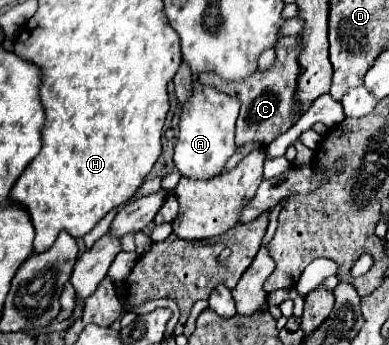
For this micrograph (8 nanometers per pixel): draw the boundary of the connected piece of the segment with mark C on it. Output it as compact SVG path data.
M284 36L278 46L276 46L276 64L268 72L256 72L248 80L240 84L228 84L222 78L216 78L216 74L202 74L198 80L202 84L212 84L216 90L236 96L240 102L240 116L236 122L236 144L258 144L258 146L268 146L272 140L292 128L300 112L296 110L296 86L300 78L300 50L302 50L302 38L300 36Z

